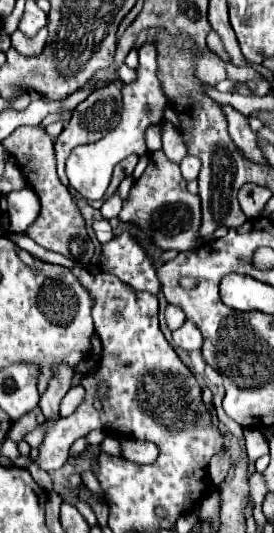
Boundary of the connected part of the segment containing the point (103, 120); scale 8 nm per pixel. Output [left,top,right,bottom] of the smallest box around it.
[55,82,121,198]

